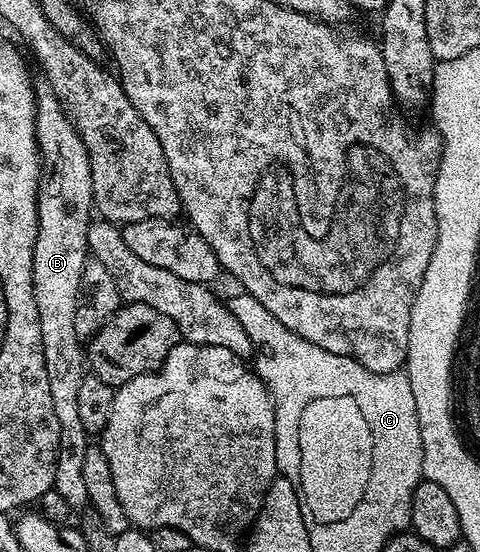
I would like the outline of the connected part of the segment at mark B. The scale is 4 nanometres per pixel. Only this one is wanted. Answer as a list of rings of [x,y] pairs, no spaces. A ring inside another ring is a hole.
[[[43,83],[35,94],[35,138],[41,154],[39,194],[37,195],[37,243],[33,247],[33,295],[37,298],[37,316],[41,318],[41,343],[45,347],[45,371],[49,374],[49,396],[53,398],[53,411],[57,411],[59,424],[59,450],[55,472],[54,496],[59,496],[71,509],[82,510],[87,505],[87,492],[82,477],[83,460],[89,444],[89,435],[77,412],[77,394],[81,391],[81,379],[88,376],[89,362],[85,345],[77,335],[77,322],[73,315],[79,302],[81,271],[89,256],[87,232],[93,220],[93,179],[89,155],[85,143],[68,117],[51,86]]]

